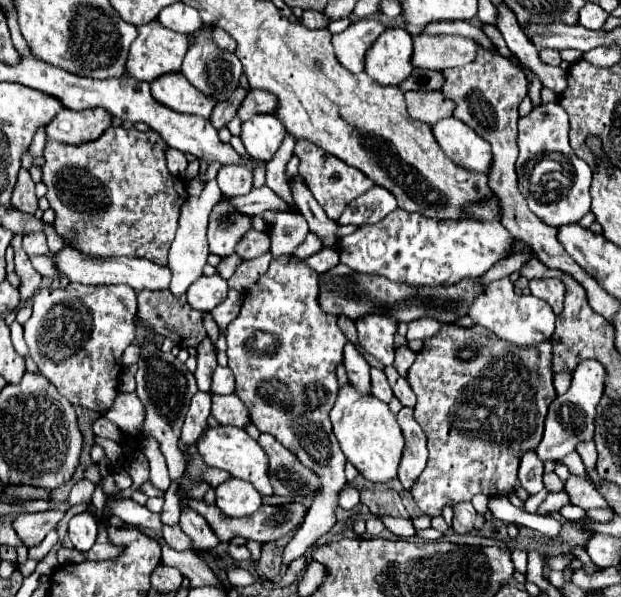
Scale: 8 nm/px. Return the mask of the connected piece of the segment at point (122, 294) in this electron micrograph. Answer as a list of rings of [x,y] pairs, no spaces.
[[[76,283],[50,289],[42,287],[32,297],[32,317],[24,323],[24,337],[38,371],[72,405],[104,411],[112,405],[122,371],[120,357],[134,341],[136,291],[128,285],[96,285],[92,289]]]

